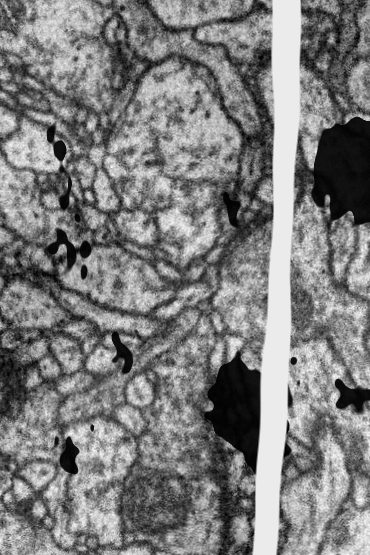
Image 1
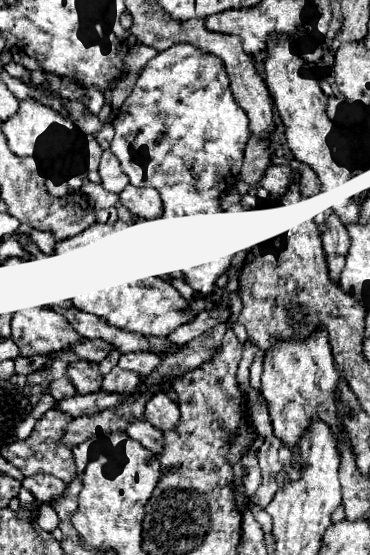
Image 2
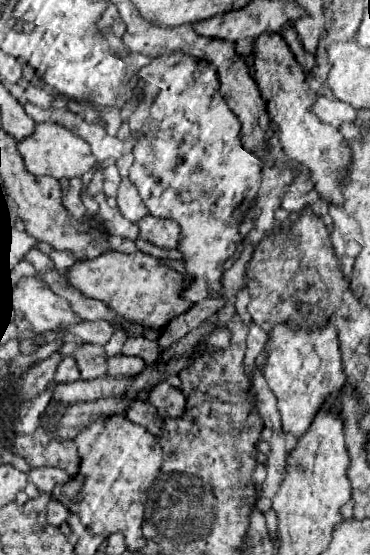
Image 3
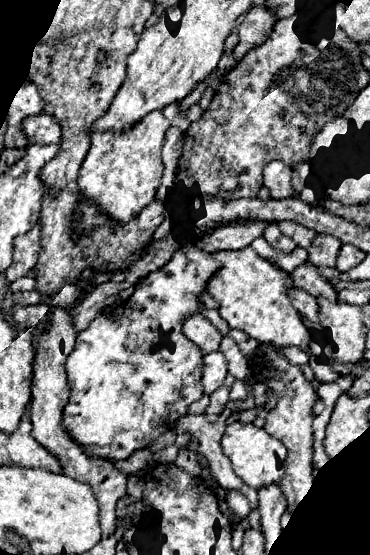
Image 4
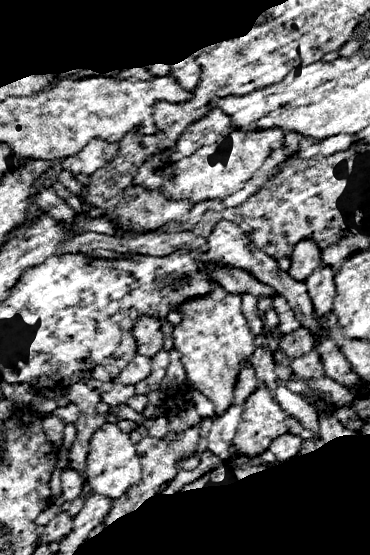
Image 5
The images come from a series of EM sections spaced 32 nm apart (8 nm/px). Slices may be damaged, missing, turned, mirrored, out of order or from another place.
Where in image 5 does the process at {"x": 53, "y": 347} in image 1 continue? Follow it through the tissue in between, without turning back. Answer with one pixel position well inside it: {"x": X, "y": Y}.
{"x": 295, "y": 343}

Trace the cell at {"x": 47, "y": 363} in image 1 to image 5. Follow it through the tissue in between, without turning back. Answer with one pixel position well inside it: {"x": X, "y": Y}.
{"x": 309, "y": 365}

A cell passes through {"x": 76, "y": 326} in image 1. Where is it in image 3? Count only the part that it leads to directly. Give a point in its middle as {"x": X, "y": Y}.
{"x": 97, "y": 332}

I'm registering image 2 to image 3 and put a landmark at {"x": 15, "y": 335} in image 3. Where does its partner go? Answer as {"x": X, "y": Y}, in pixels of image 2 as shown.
{"x": 12, "y": 354}

